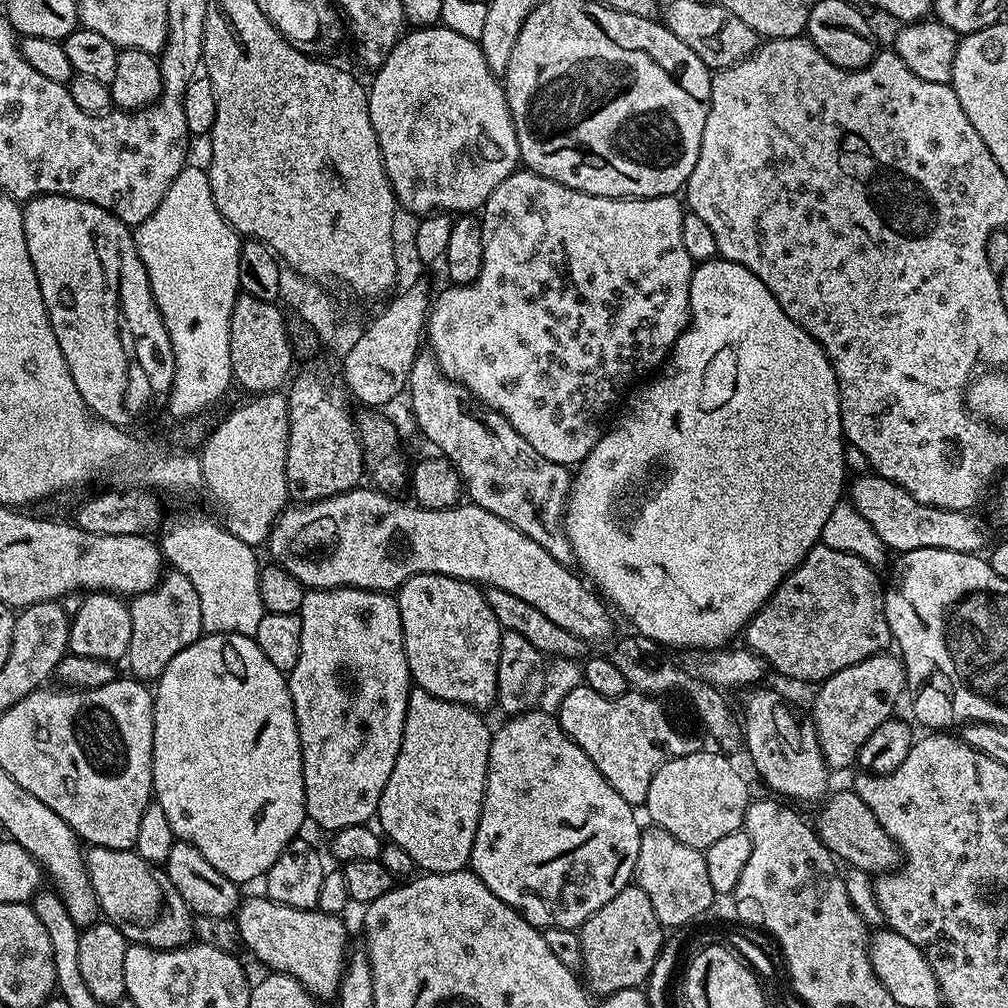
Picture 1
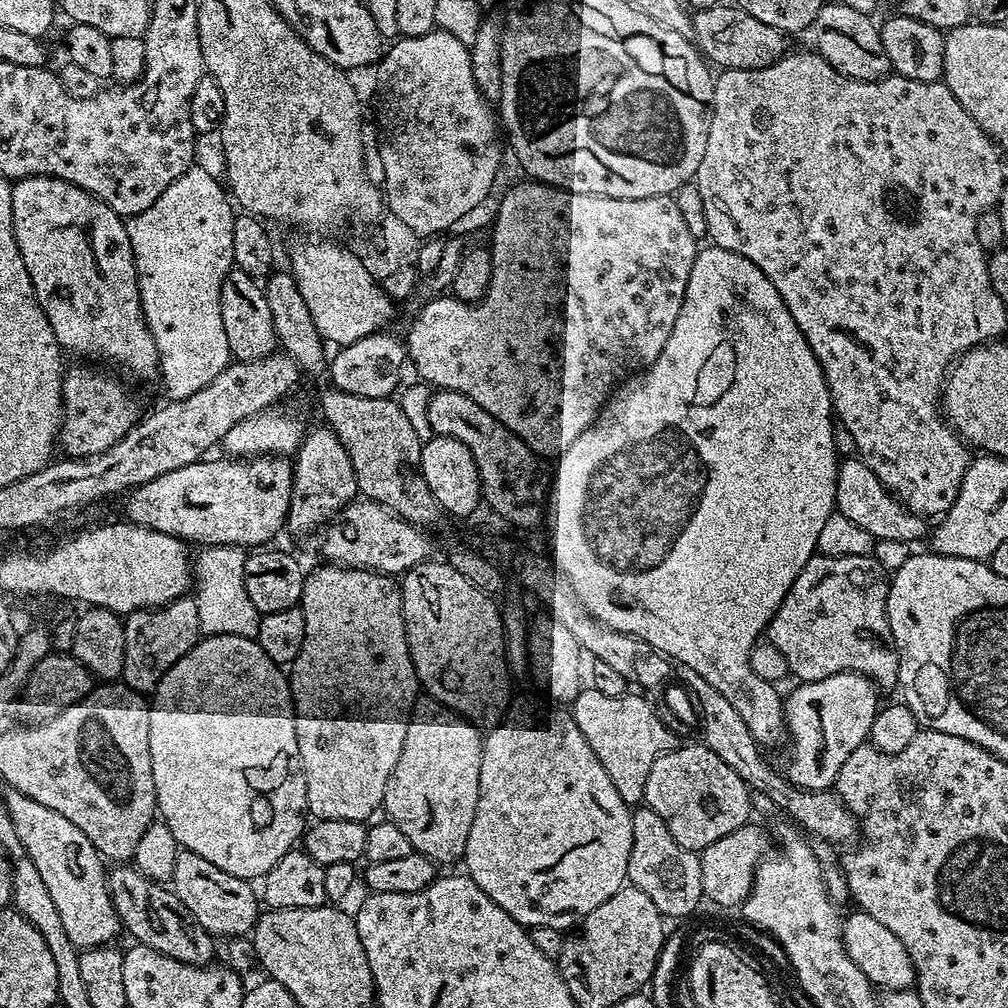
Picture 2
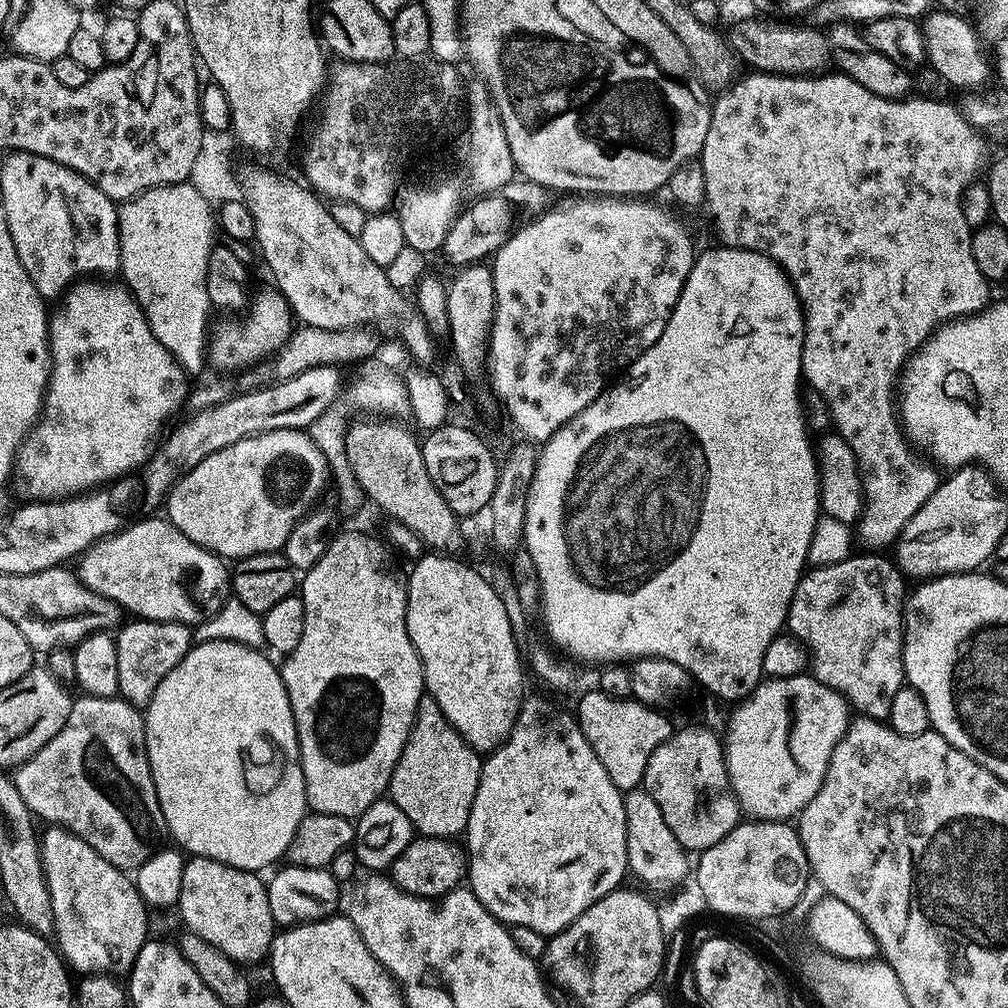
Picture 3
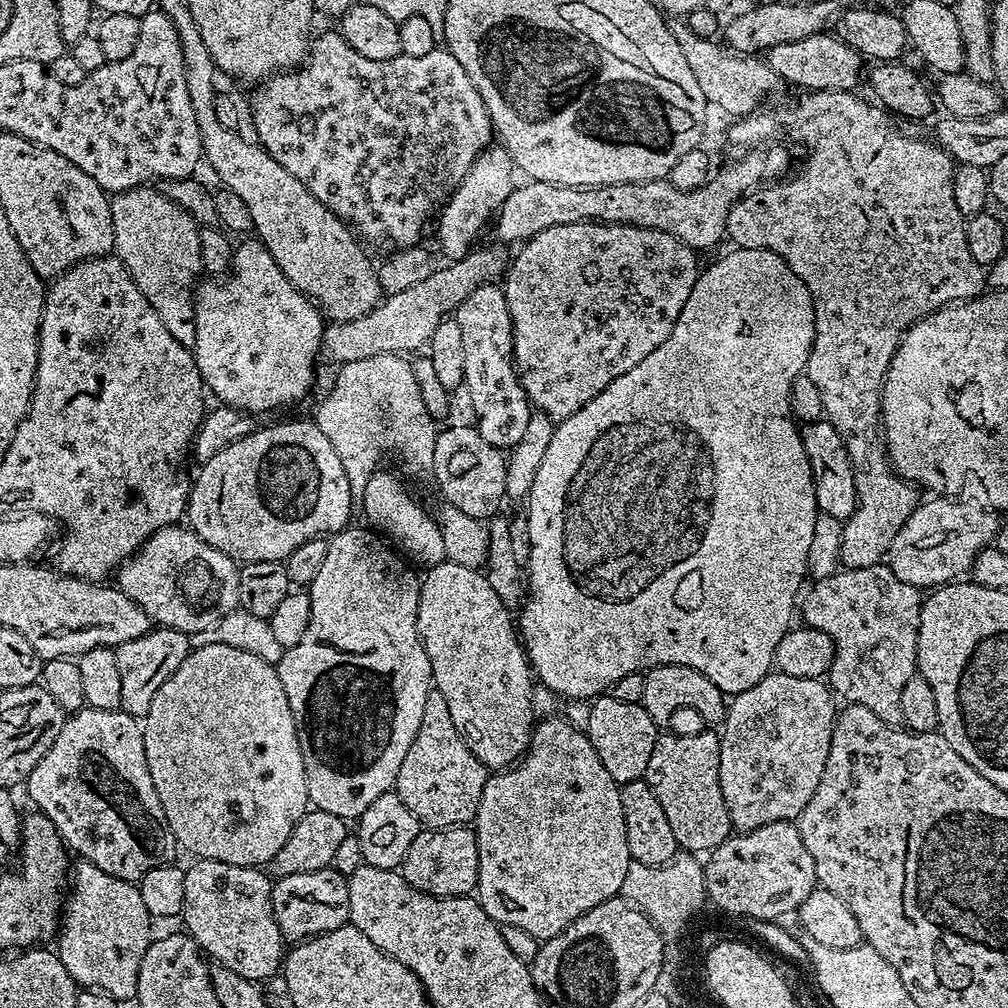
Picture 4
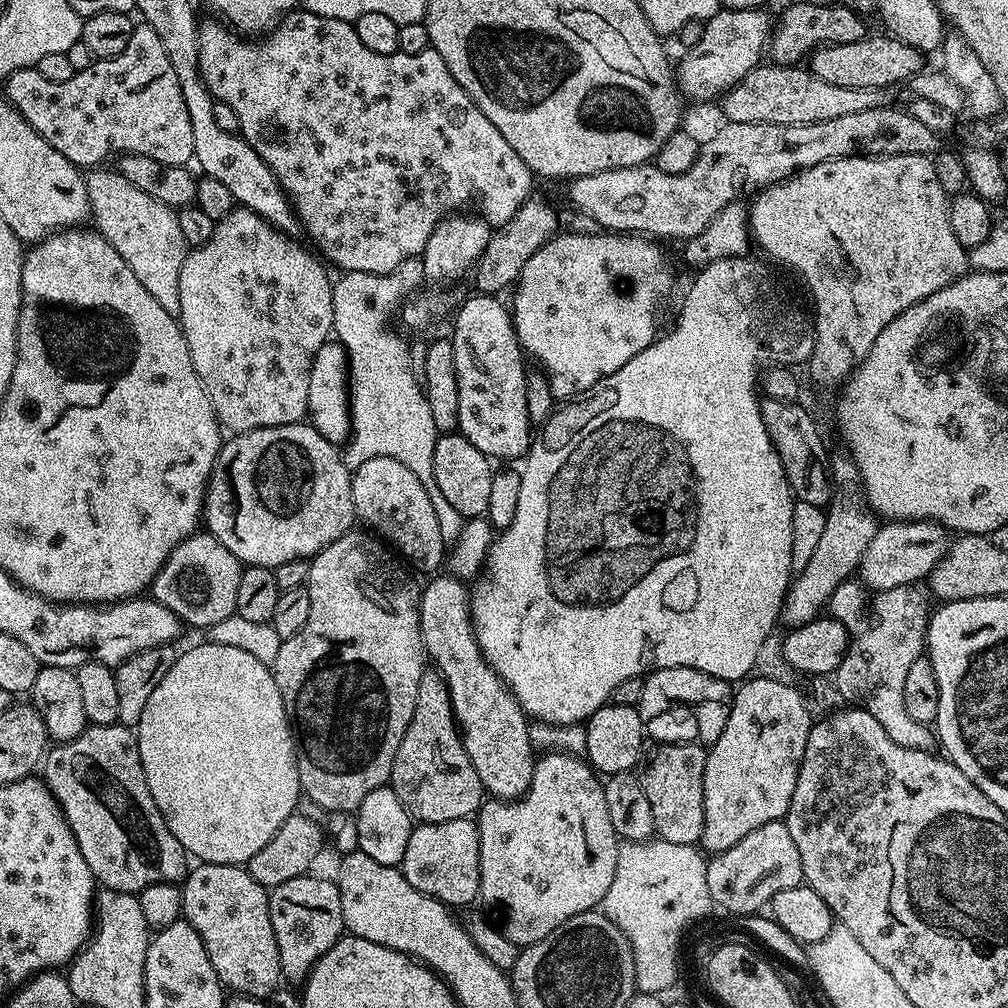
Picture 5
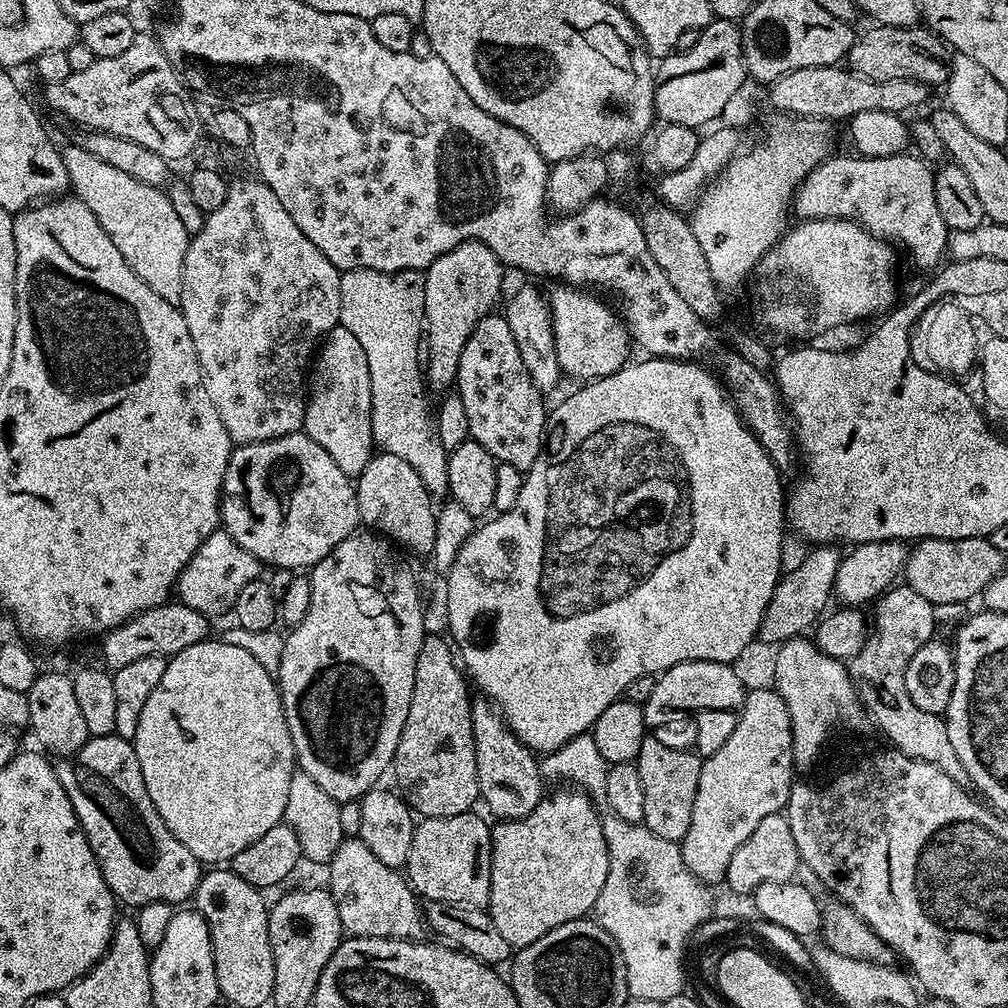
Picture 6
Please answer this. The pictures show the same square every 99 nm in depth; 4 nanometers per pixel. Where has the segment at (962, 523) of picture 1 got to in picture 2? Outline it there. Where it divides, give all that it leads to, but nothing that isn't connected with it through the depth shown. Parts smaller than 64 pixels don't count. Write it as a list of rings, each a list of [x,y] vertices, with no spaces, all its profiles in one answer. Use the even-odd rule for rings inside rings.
[[[855,454],[845,455],[836,469],[835,511],[862,526],[862,530],[866,530],[866,534],[870,534],[876,542],[897,540],[900,544],[908,544],[926,536],[925,517],[905,508],[880,481],[878,474],[874,474],[874,470],[870,470],[870,466],[866,466],[866,462]]]

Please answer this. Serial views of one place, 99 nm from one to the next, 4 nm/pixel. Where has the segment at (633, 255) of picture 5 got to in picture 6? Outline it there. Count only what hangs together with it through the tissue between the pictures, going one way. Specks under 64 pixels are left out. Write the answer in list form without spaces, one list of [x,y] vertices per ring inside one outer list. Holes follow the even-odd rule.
[[[556,282],[552,289],[547,290],[546,299],[552,318],[553,338],[556,343],[557,358],[560,363],[561,373],[565,377],[573,376],[576,382],[591,382],[599,380],[601,376],[614,374],[618,369],[629,363],[628,344],[630,348],[630,337],[628,326],[619,315],[612,313],[608,304],[599,300],[599,295],[585,290],[579,286]]]

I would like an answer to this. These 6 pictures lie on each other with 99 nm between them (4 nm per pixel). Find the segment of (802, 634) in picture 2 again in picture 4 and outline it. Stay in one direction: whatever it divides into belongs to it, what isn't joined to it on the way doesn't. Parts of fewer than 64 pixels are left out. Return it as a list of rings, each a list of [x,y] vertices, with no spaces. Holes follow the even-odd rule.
[[[883,563],[869,568],[837,570],[826,578],[815,581],[811,586],[813,588],[809,592],[807,589],[802,596],[803,623],[832,637],[832,644],[836,649],[832,665],[826,673],[831,691],[839,699],[841,696],[841,701],[874,710],[874,714],[883,724],[899,725],[902,721],[902,686],[906,686],[908,679],[917,671],[916,635],[920,625],[921,589],[910,586],[910,582],[899,580]]]

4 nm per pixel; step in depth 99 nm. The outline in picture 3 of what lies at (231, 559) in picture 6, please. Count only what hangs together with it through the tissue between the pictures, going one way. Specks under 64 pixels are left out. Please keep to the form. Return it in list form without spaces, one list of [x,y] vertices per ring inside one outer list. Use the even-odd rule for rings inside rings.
[[[144,519],[148,520],[138,521],[133,528],[124,526],[115,535],[96,541],[79,557],[81,583],[113,600],[121,609],[129,608],[133,617],[142,620],[177,620],[195,626],[213,616],[224,606],[230,592],[230,572],[225,561],[190,542],[167,519]]]

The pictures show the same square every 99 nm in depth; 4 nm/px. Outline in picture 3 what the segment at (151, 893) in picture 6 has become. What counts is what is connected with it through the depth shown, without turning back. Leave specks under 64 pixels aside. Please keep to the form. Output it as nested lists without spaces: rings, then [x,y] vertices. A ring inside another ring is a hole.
[[[81,695],[73,699],[65,725],[41,749],[15,769],[14,783],[22,802],[33,817],[40,816],[52,826],[67,828],[82,839],[106,862],[121,870],[135,870],[150,858],[156,839],[164,828],[164,815],[154,790],[154,778],[146,754],[144,717],[141,709],[116,696]]]

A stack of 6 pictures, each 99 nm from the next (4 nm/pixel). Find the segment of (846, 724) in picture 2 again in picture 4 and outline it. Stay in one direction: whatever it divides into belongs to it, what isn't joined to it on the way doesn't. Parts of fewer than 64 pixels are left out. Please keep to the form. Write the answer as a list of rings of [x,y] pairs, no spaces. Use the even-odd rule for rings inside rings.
[[[771,671],[750,690],[731,697],[726,708],[724,732],[720,738],[720,785],[726,802],[728,823],[737,833],[749,832],[770,822],[795,821],[810,802],[828,757],[832,725],[838,715],[832,705],[833,693],[827,683],[810,678],[794,678],[785,672]]]

